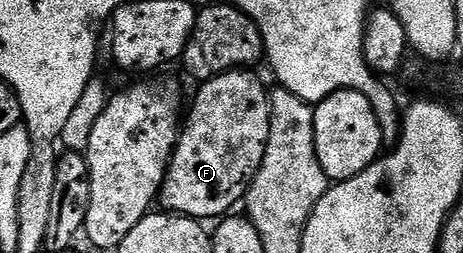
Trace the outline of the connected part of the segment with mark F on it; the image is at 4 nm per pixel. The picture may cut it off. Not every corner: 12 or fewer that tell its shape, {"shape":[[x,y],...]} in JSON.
{"shape":[[228,70],[193,102],[162,211],[220,219],[263,164],[271,94]]}

